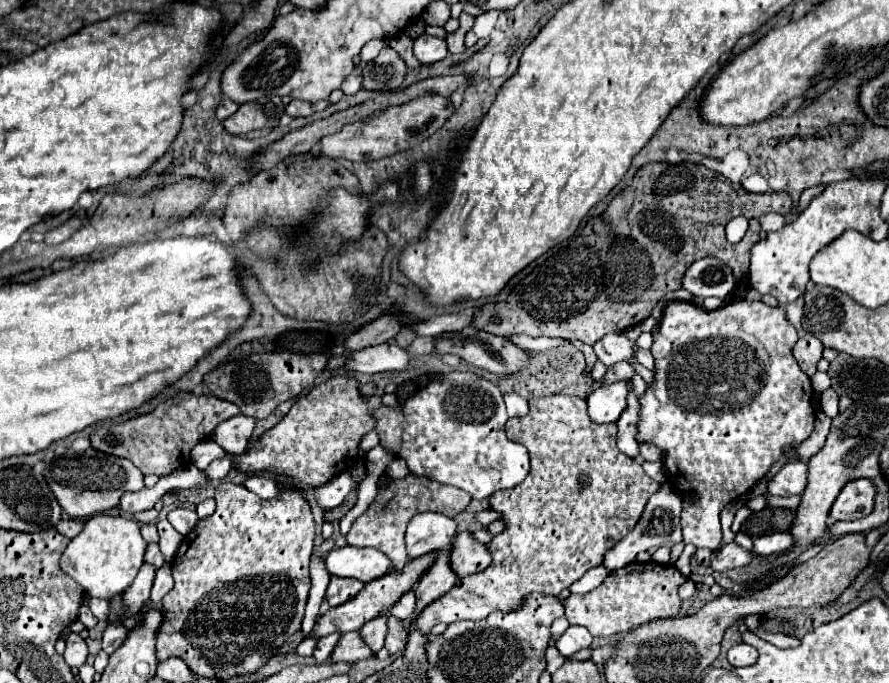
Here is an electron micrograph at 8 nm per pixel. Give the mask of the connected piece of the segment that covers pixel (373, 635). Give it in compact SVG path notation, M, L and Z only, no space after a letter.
M383 612L381 616L369 620L361 630L359 634L365 638L365 642L369 644L369 648L373 650L373 654L377 650L383 648L383 640L385 640L385 634L387 634L387 614Z

